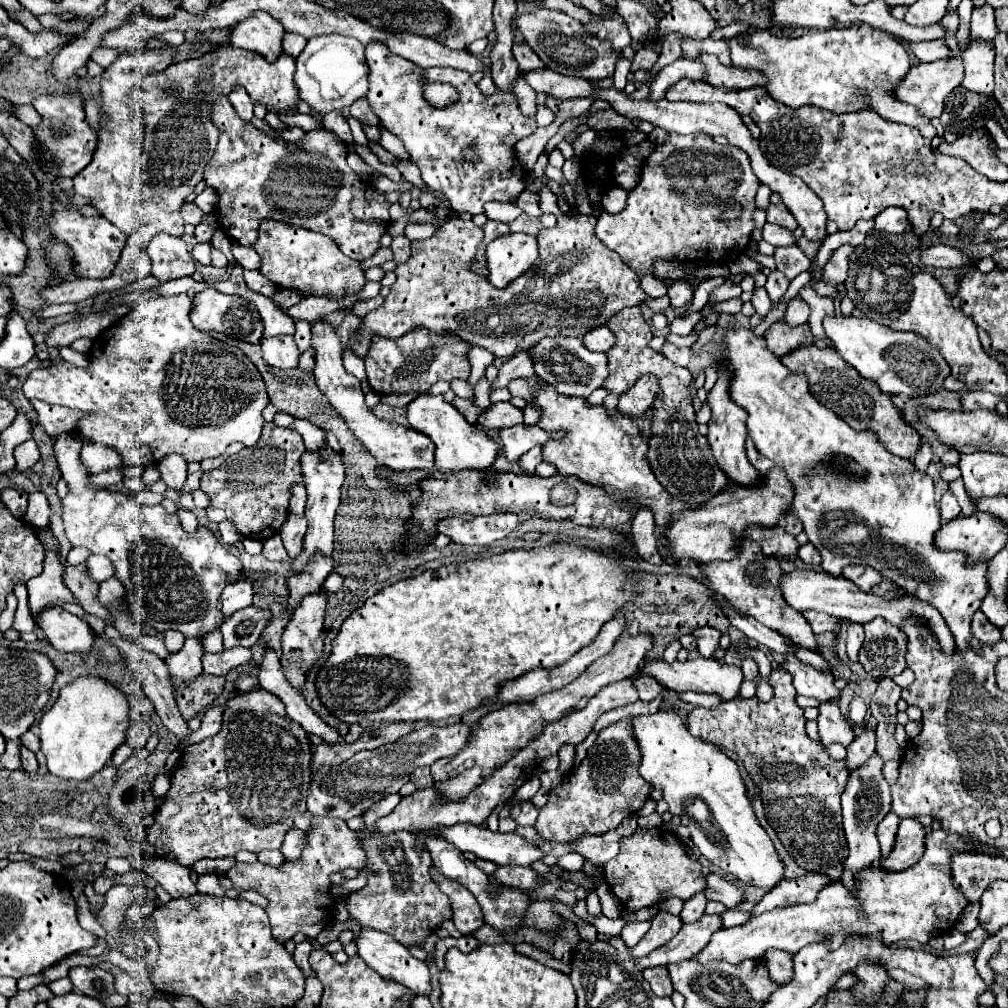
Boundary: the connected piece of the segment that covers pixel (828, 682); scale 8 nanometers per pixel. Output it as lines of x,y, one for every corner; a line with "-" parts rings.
786,638
788,652
784,654
784,670
788,670
794,678
794,688
800,696
812,696
818,702
828,702
836,698
840,692
834,686
834,674
830,670
818,670
812,664
806,664
796,658
796,644

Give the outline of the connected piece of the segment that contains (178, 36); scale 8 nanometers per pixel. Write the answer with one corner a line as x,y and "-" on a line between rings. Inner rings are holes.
167,31
155,36
155,38
174,46
179,46
185,41
185,36
180,31

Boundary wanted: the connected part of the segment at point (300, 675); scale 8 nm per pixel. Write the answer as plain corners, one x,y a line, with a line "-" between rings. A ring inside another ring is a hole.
324,588
316,594
308,594
302,598
300,606
292,612
290,622
286,624
286,630
282,634
282,658
280,664
284,668
286,680
294,686
300,688
306,682
306,672
312,668
312,664
322,656
324,642
320,638
322,624
324,624
324,612
326,612
326,592

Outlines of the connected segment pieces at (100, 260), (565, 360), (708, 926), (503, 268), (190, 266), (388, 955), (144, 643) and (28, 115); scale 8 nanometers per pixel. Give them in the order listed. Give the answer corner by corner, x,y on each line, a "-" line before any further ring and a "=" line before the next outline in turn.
68,208
54,210
48,218
46,230
54,240
70,246
72,262
74,262
72,270
80,278
108,278
126,244
126,236
122,232
118,232
116,226
112,222
108,222
104,216
86,218
78,210
68,210
=
552,336
552,338
542,338
536,346
528,350
534,362
534,372
544,378
550,386
556,388
558,394
568,394
568,396
588,396
596,388
602,386
602,382
608,376
606,360
604,354
598,352
588,352
584,344
580,344
580,338
570,338
570,336
=
704,914
700,920
692,924
684,924
676,938
672,938
664,948
658,948
652,952
652,956
646,956
646,960
636,960
636,966
640,970
670,962
680,962
694,958
700,950
706,948
710,942
710,936
722,928
722,916
720,914
=
506,234
488,244
488,270
494,288
506,288
522,276
538,256
538,242
528,234
=
156,234
148,246
152,260
152,276
160,282
194,274
194,258
182,238
=
362,928
360,934
354,938
356,946
358,946
358,956
374,970
378,972
382,978
386,980
394,980
400,982
404,986
408,986
414,994
428,994
430,992
430,974
428,974
428,966
414,958
410,954
408,948
404,948
400,942
396,942
390,934
380,932
380,930
372,930
372,928
=
143,636
138,642
145,650
157,655
162,660
165,660
171,653
165,647
163,637
=
14,104
14,111
18,119
20,119
27,126
34,128
41,118
32,105
16,105

